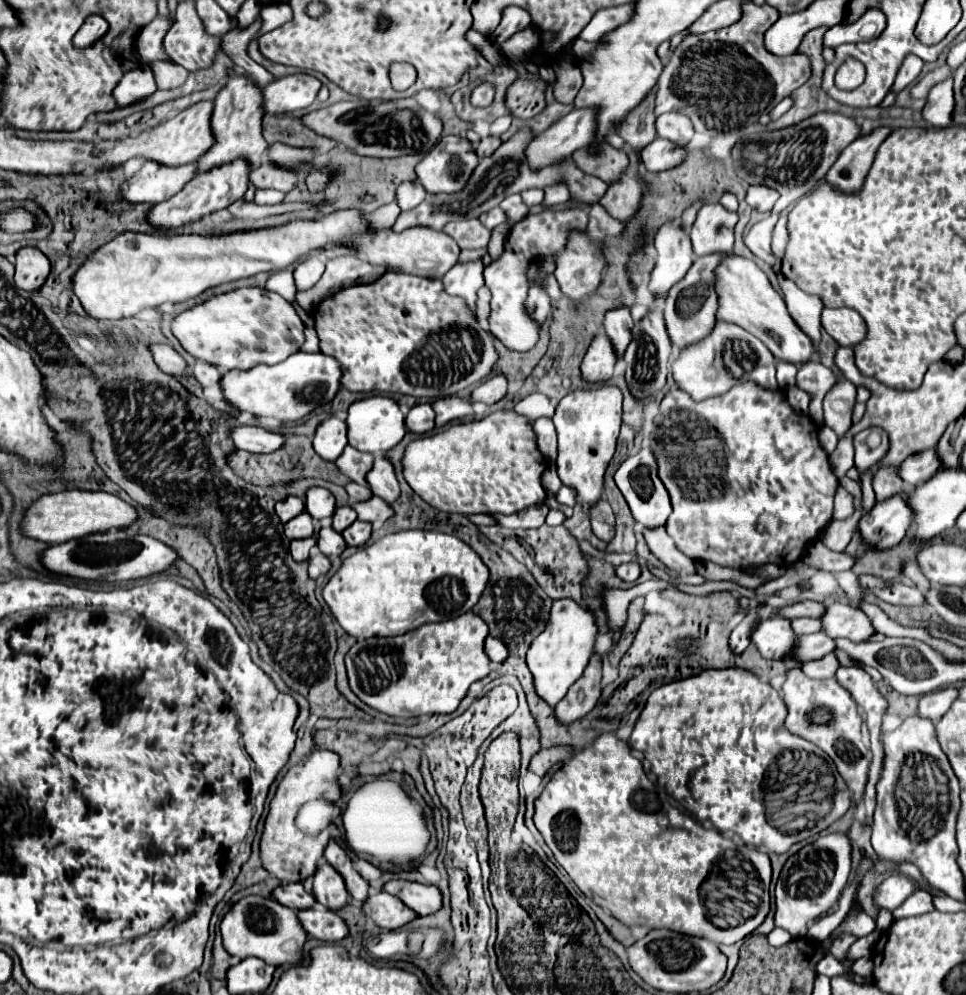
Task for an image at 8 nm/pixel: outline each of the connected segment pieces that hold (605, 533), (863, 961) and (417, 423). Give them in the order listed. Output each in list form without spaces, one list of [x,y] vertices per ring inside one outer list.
[[[601,499],[593,509],[591,509],[591,525],[593,525],[593,533],[601,539],[601,541],[611,541],[611,537],[615,537],[615,517],[613,511],[609,507],[609,503],[605,499]]]
[[[870,956],[862,957],[855,961],[852,965],[852,971],[862,977],[871,976],[873,972],[873,962]]]
[[[423,403],[423,405],[415,405],[415,407],[407,413],[405,425],[407,425],[407,429],[413,431],[413,433],[429,433],[429,431],[435,427],[433,419],[435,419],[433,407],[431,407],[429,403]]]

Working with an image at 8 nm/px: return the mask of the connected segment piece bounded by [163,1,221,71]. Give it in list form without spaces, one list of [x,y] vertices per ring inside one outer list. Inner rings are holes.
[[[195,1],[177,7],[175,23],[165,35],[165,51],[187,71],[211,67],[215,53],[221,49],[221,37],[203,33],[203,23],[195,11]]]

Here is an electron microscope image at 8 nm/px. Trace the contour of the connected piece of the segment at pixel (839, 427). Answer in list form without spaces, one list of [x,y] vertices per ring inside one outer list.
[[[839,381],[823,399],[823,419],[825,425],[831,427],[839,437],[851,427],[851,413],[855,405],[857,389],[851,381]]]

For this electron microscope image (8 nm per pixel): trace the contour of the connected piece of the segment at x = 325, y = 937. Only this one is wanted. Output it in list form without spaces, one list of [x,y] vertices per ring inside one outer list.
[[[303,909],[303,911],[297,911],[297,917],[303,929],[307,931],[307,935],[319,941],[335,943],[349,933],[345,921],[329,909]]]

